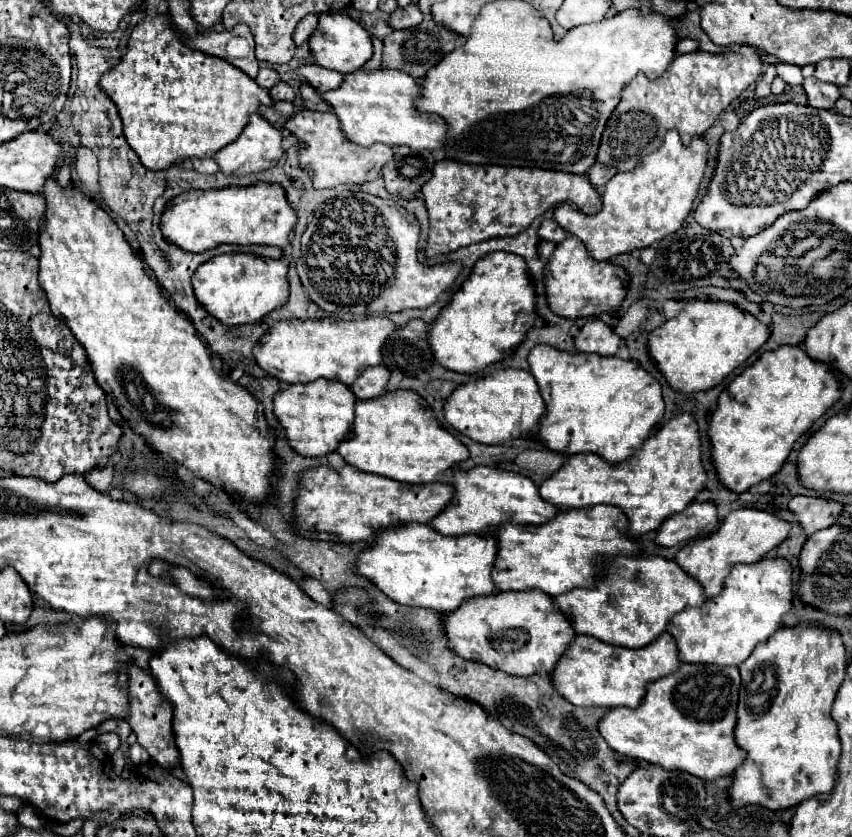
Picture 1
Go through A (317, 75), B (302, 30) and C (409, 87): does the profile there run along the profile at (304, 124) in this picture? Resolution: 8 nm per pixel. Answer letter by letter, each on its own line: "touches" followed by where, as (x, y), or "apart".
A: apart
B: apart
C: touches (354, 141)

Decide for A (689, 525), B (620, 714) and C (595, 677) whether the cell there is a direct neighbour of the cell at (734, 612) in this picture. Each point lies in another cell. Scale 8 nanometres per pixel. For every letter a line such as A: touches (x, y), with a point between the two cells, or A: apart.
A: apart
B: touches (710, 664)
C: touches (676, 644)

